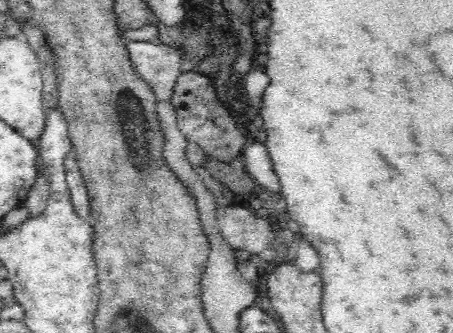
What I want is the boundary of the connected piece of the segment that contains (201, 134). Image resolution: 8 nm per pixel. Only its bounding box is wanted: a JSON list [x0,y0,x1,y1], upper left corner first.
[171,71,246,163]

